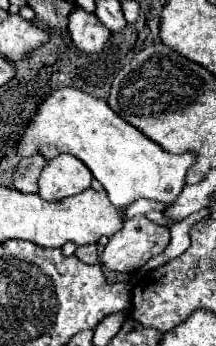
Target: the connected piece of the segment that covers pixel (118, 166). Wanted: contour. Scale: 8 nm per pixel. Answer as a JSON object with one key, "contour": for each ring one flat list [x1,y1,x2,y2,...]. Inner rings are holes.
{"contour":[[58,88,40,104,18,144,18,154,30,156,34,152,42,152,48,160,64,152,80,158,104,186,114,206,128,206,140,198,166,206,172,204,186,186,188,168,196,162,196,152,166,152,136,126,114,114,106,100,94,98,78,88]]}

